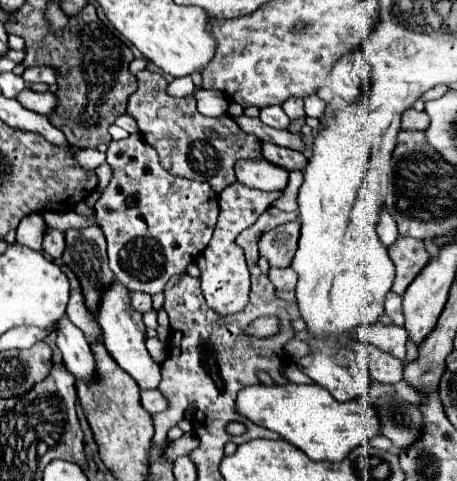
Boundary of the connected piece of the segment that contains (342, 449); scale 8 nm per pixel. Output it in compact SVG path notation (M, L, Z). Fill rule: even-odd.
M252 385L238 393L238 413L254 421L256 425L268 427L282 435L298 449L302 449L314 461L344 461L344 457L364 441L382 435L380 417L374 407L360 403L360 399L350 399L348 403L338 403L324 387L310 385Z

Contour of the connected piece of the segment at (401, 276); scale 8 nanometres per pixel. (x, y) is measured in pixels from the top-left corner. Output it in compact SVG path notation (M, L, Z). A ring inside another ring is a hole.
M398 237L394 245L388 247L388 253L395 266L395 277L391 290L398 295L403 295L406 287L420 273L420 269L428 263L430 255L424 249L424 243L420 239L408 239L408 237Z

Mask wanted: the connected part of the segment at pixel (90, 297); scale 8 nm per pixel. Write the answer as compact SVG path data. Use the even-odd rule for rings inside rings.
M92 225L92 227L78 227L78 229L68 229L66 231L66 249L62 253L62 261L74 271L74 275L80 281L82 287L82 295L86 301L86 307L90 309L92 315L98 317L100 311L100 301L102 295L106 293L106 289L116 281L114 273L108 267L108 255L106 255L106 239L104 233L100 231L100 227Z

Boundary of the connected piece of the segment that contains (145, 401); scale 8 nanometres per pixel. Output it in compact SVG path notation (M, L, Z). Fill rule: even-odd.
M158 389L152 391L142 391L140 393L140 403L148 413L160 413L166 409L166 401Z

